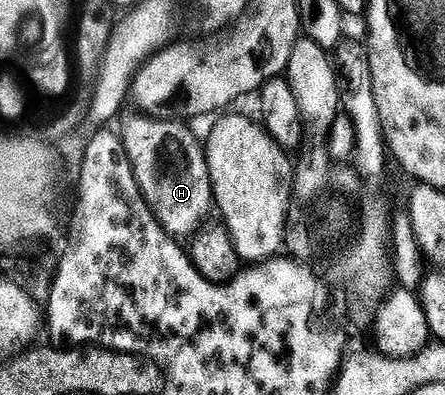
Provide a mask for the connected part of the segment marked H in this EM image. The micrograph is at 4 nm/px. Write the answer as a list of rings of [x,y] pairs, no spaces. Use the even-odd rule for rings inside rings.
[[[131,117],[123,125],[122,152],[126,153],[135,172],[135,184],[165,232],[175,239],[184,239],[200,232],[203,220],[213,213],[215,193],[211,189],[211,172],[204,146],[179,121],[154,121],[151,117]]]

